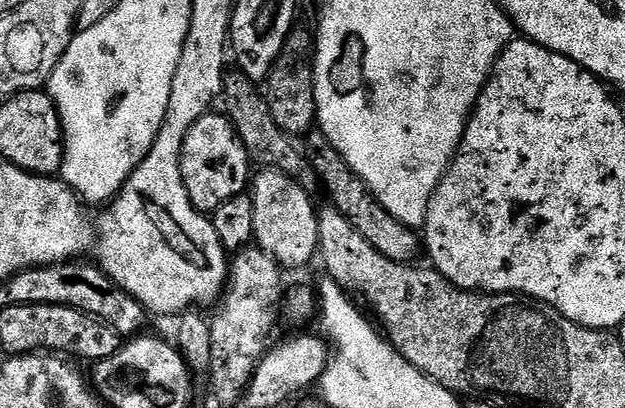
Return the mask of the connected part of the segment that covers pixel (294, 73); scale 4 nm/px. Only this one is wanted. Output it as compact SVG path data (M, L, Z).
M296 27L288 36L275 66L265 81L264 94L271 108L271 116L275 124L286 135L306 135L316 123L317 103L314 98L313 57L315 55L314 33Z

